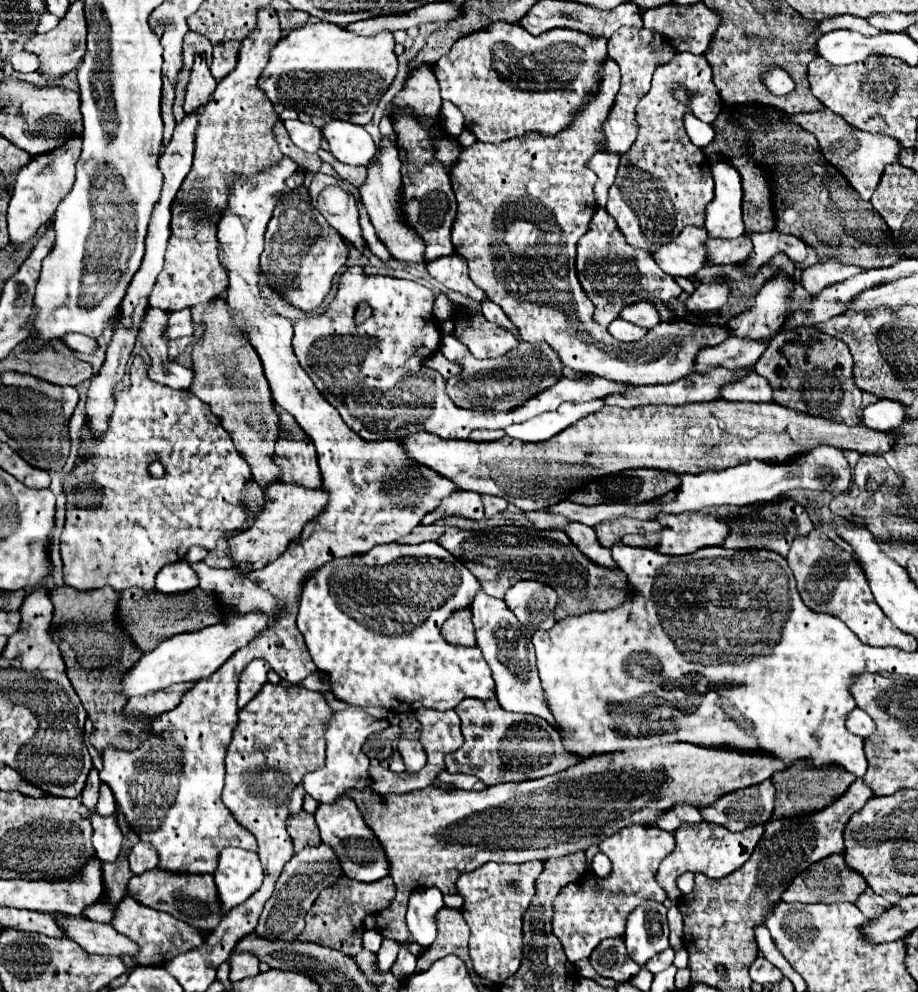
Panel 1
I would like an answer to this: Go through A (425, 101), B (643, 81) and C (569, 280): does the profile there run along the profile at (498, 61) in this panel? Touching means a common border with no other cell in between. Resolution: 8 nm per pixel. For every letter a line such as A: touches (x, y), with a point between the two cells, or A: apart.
A: touches (437, 83)
B: touches (606, 48)
C: touches (527, 132)

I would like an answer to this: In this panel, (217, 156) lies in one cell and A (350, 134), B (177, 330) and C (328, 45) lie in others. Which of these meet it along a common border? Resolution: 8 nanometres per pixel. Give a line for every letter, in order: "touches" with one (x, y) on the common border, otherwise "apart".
A: apart
B: touches (178, 310)
C: touches (262, 71)

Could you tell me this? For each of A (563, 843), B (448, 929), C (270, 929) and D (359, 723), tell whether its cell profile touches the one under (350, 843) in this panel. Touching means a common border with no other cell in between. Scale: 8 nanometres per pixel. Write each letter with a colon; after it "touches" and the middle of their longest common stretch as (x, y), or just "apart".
A: touches (373, 831)
B: apart
C: touches (335, 853)
D: touches (334, 801)

